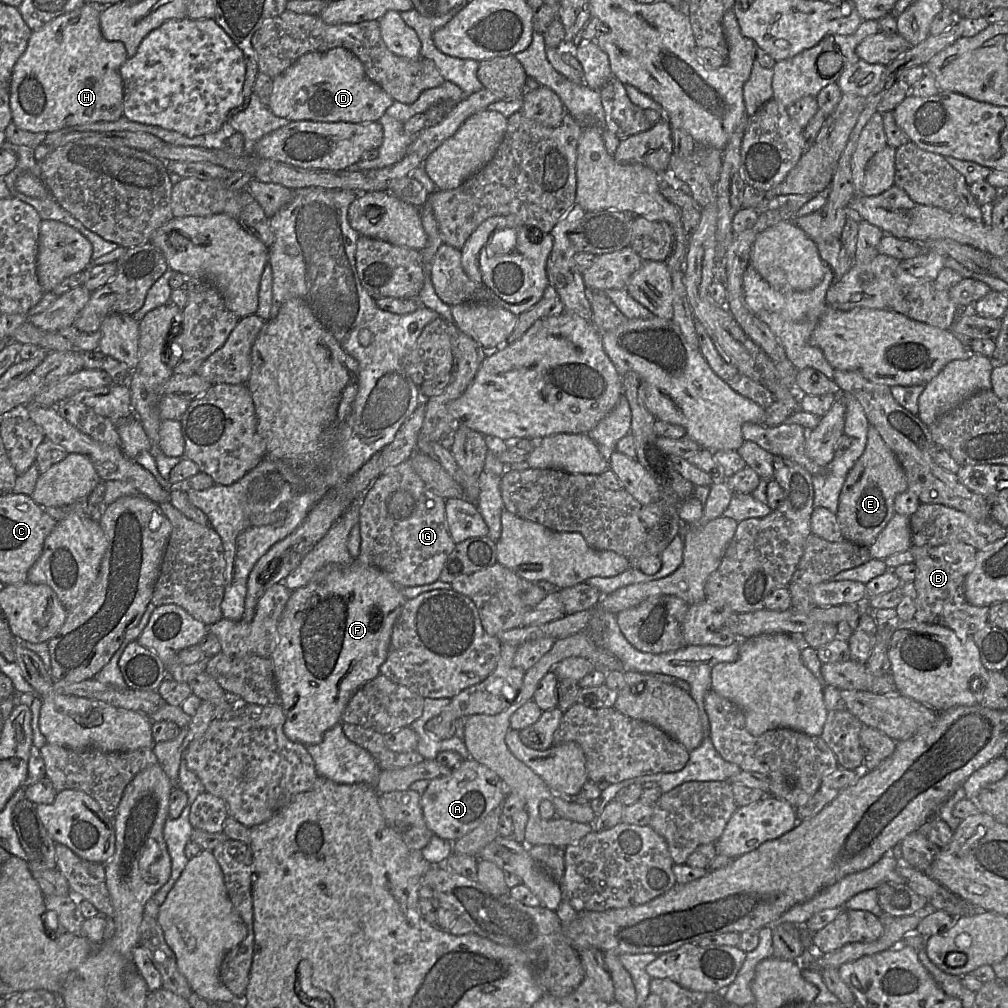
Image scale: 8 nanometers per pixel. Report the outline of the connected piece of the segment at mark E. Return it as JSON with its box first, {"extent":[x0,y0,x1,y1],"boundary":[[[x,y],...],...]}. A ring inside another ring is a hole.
{"extent":[835,425,907,547],"boundary":[[[869,425],[865,450],[847,474],[835,513],[844,539],[861,546],[869,547],[873,544],[878,534],[896,514],[896,496],[906,490],[907,477],[903,467],[878,431]]]}

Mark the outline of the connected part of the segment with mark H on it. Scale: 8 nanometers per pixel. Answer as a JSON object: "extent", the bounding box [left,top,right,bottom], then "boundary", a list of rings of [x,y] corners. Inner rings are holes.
{"extent":[10,2,129,133],"boundary":[[[87,2],[32,31],[27,48],[15,63],[11,76],[10,109],[12,123],[17,127],[49,133],[75,125],[116,121],[123,115],[124,87],[120,69],[129,57],[124,43],[103,37],[100,27],[102,7],[105,6]]]}

